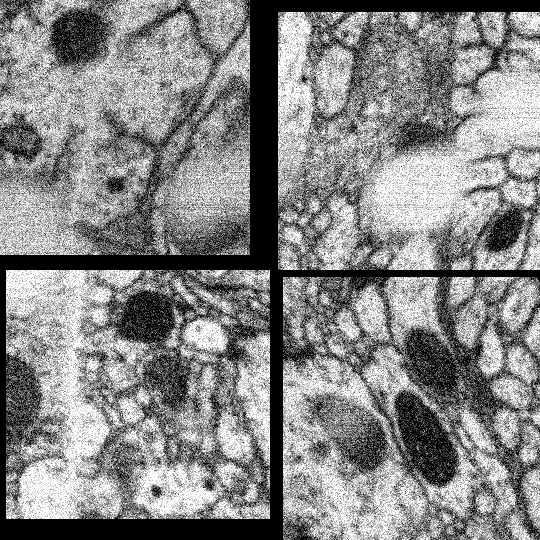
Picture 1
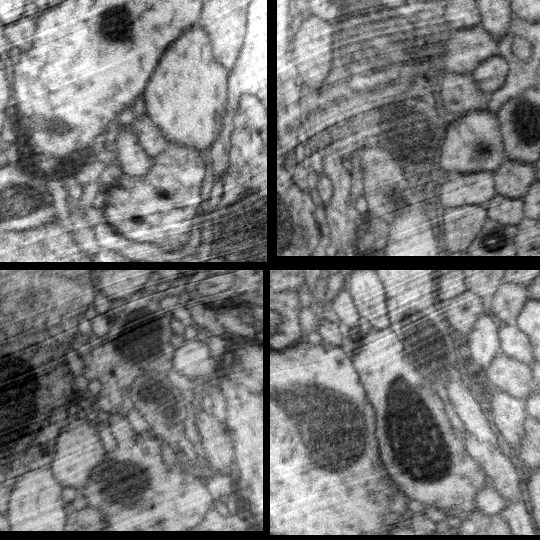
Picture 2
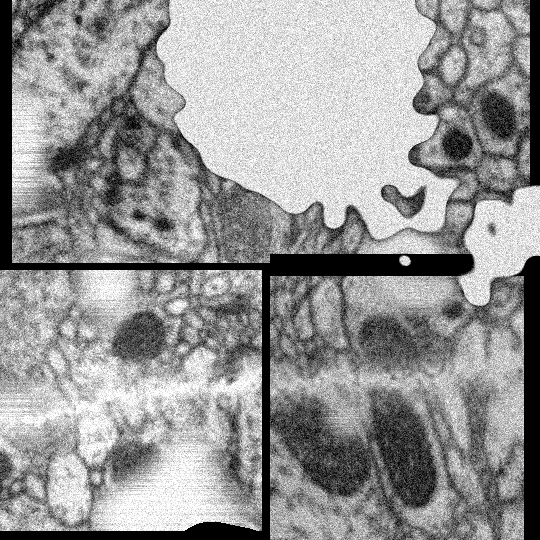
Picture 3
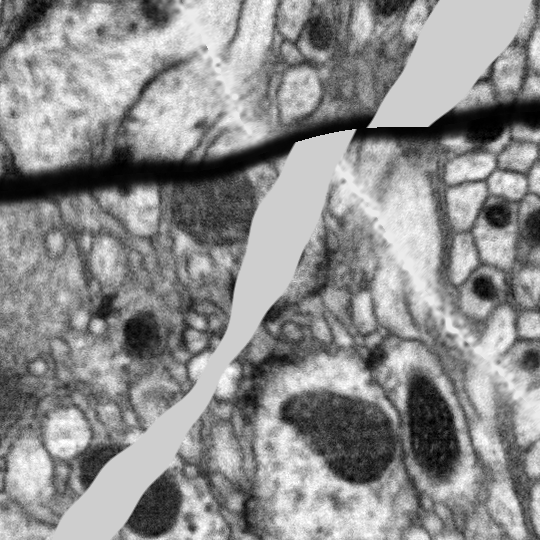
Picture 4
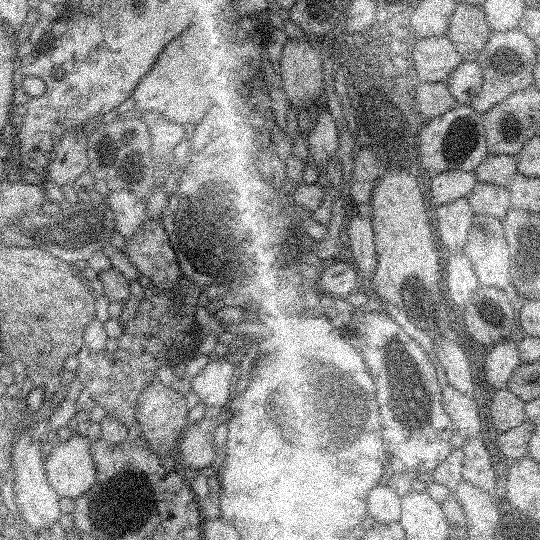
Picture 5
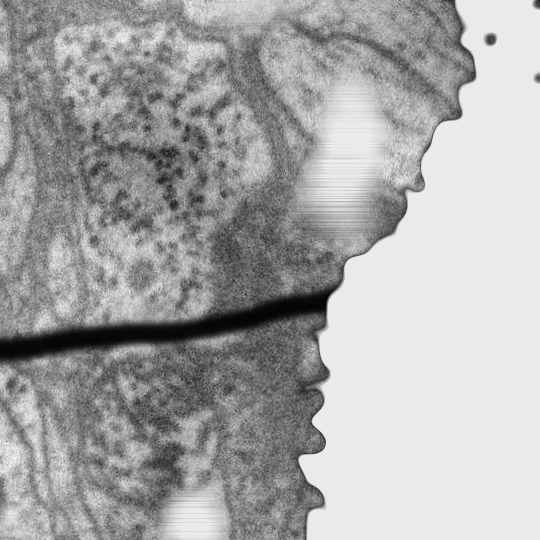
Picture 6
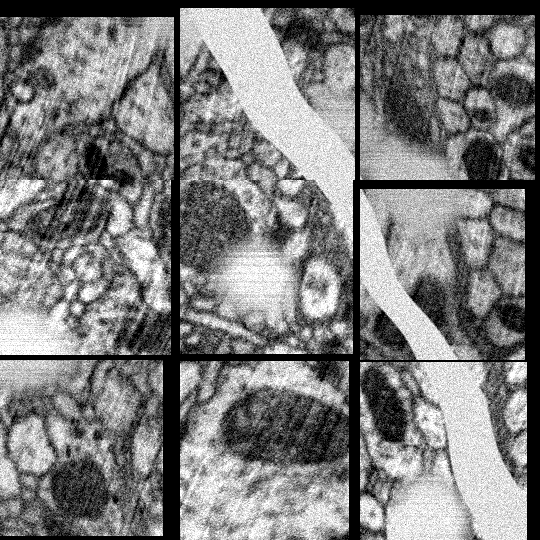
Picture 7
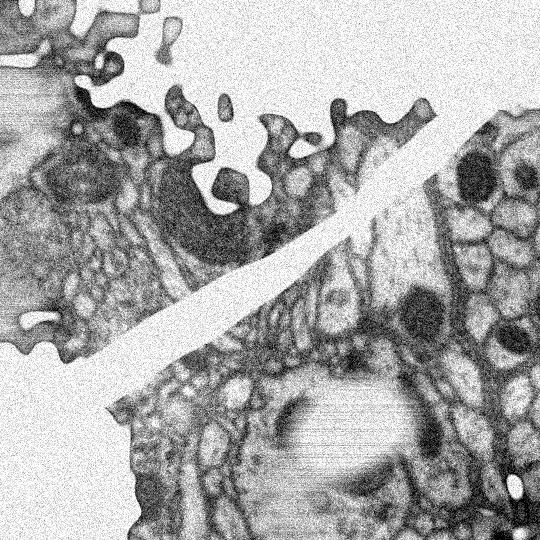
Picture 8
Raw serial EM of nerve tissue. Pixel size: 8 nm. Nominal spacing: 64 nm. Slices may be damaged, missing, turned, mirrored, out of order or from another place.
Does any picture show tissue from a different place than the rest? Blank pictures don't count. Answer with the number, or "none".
6

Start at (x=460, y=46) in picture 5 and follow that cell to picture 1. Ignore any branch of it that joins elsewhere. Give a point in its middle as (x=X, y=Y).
(x=494, y=20)

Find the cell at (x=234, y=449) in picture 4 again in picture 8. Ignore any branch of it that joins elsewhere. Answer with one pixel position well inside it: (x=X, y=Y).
(x=214, y=442)

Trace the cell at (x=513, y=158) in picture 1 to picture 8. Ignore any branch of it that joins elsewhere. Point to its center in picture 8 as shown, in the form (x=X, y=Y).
(x=520, y=216)

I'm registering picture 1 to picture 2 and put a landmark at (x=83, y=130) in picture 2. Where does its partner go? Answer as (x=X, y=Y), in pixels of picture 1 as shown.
(x=50, y=142)

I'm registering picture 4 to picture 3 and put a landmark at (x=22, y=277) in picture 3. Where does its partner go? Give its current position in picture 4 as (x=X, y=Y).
(x=38, y=267)

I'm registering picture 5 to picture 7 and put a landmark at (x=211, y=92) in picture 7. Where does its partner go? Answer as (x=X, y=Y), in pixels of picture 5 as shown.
(x=238, y=36)

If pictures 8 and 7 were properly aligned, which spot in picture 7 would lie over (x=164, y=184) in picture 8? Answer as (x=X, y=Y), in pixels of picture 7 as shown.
(x=162, y=211)

